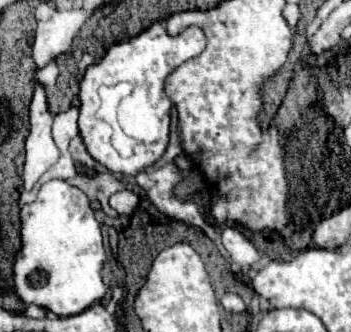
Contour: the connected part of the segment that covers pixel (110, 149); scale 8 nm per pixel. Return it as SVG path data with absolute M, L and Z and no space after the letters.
M161 20L153 22L139 36L113 44L101 62L91 64L79 84L79 134L87 152L103 164L109 172L119 172L123 176L137 176L147 166L153 166L165 152L169 144L169 124L171 124L171 100L165 94L165 78L185 60L201 54L205 48L205 34L201 28L187 28L177 36L169 36Z

